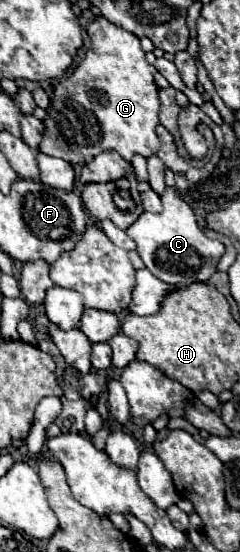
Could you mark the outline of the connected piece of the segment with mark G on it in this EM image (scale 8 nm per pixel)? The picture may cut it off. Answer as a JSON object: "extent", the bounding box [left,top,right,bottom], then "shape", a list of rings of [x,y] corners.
{"extent":[39,17,159,165],"shape":[[[97,17],[89,27],[87,33],[91,37],[91,49],[87,51],[81,65],[75,69],[75,73],[61,83],[57,83],[53,91],[53,99],[47,107],[47,119],[45,123],[45,135],[39,151],[61,157],[73,165],[83,165],[95,155],[103,151],[117,151],[125,161],[131,161],[135,155],[143,155],[149,159],[157,147],[159,139],[155,135],[155,127],[159,125],[157,113],[159,113],[159,95],[157,85],[153,81],[155,67],[145,61],[145,53],[139,45],[139,39],[125,29],[113,25],[105,17]]]}

